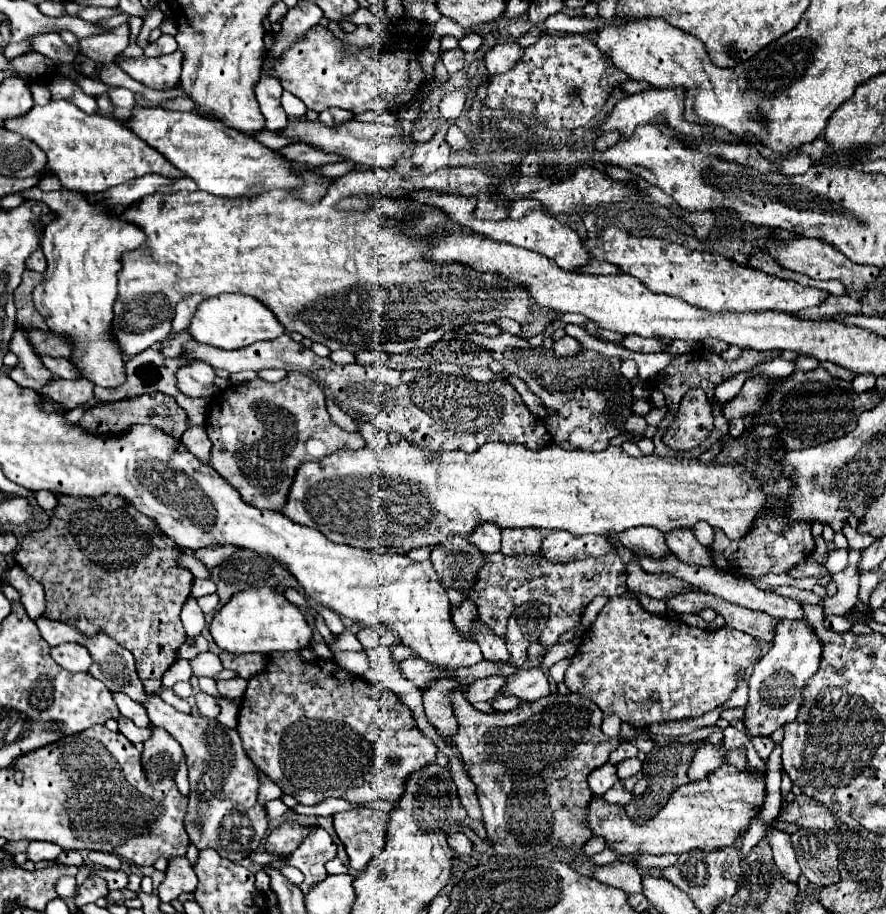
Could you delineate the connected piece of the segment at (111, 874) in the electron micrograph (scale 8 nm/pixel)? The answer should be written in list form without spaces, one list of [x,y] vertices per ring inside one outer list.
[[[91,868],[97,876],[101,876],[107,882],[109,890],[119,890],[127,884],[127,874],[123,870],[107,870],[107,868]]]

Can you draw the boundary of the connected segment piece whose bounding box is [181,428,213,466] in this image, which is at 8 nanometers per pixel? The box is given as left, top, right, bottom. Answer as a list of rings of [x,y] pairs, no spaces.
[[[187,428],[181,440],[191,454],[195,454],[203,464],[209,466],[209,456],[211,456],[211,440],[205,434],[205,428]]]

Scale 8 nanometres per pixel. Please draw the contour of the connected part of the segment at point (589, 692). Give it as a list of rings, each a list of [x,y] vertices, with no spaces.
[[[625,592],[619,598],[611,598],[599,612],[593,626],[583,634],[581,646],[565,672],[565,686],[575,694],[593,700],[603,710],[603,714],[615,714],[635,728],[647,728],[655,722],[695,718],[715,710],[737,686],[735,674],[741,668],[753,666],[759,658],[759,642],[745,632],[733,630],[729,626],[703,630],[687,626],[685,622],[669,616],[655,616],[639,604],[637,596]]]

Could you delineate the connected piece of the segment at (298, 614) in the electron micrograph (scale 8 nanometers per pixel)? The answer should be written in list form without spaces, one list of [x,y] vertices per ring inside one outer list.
[[[255,588],[237,592],[211,620],[209,632],[215,644],[233,654],[245,652],[287,652],[309,648],[311,644],[311,628],[303,616],[303,612],[293,606],[283,594],[277,594],[273,588]]]

